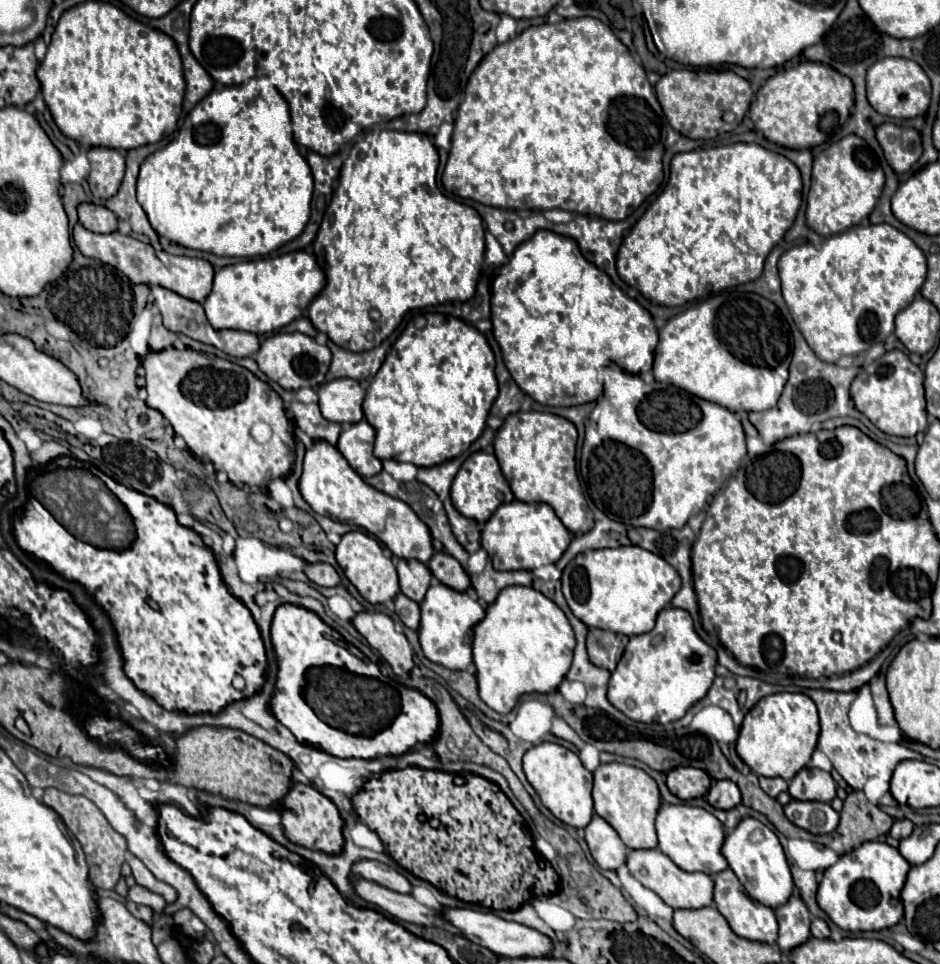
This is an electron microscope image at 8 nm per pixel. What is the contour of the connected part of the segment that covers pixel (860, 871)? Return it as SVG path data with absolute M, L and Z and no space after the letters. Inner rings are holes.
M870 840L860 844L824 872L818 886L818 904L832 918L836 926L848 932L884 930L898 924L904 916L900 892L904 888L910 864L906 858L886 842Z

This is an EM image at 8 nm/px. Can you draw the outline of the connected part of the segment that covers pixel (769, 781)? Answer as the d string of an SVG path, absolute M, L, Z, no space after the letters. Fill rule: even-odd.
M758 776L758 780L760 780L762 790L764 790L768 796L772 796L772 798L776 798L780 792L784 792L784 790L788 788L788 782L786 782L784 778L766 778L766 776Z

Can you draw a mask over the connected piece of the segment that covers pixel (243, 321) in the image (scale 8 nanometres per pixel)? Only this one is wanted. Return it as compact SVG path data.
M296 250L274 258L246 260L224 266L214 276L214 288L204 302L208 322L214 330L246 330L246 332L272 332L292 320L300 318L312 298L324 288L326 274L312 254Z

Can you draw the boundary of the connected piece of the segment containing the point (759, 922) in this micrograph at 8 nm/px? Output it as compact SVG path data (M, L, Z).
M730 868L714 874L714 904L738 936L754 942L766 942L766 944L774 944L778 940L778 922L774 910L766 904L760 904L758 900L752 900Z

